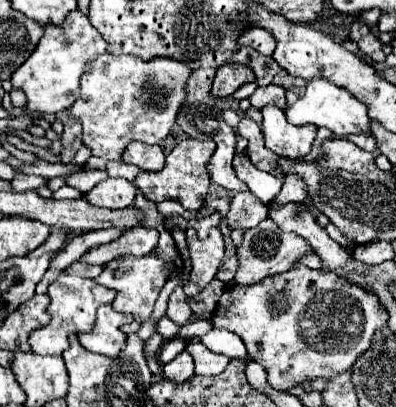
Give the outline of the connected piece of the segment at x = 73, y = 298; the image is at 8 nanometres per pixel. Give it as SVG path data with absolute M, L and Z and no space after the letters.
M62 273L50 287L48 287L48 297L50 297L50 305L48 305L48 315L52 317L48 327L36 329L30 333L30 347L34 353L38 355L60 355L62 351L68 349L68 335L70 333L84 333L90 331L94 327L96 321L96 309L104 303L112 303L116 297L114 289L102 287L98 285L94 279L84 279L78 275L68 275Z

